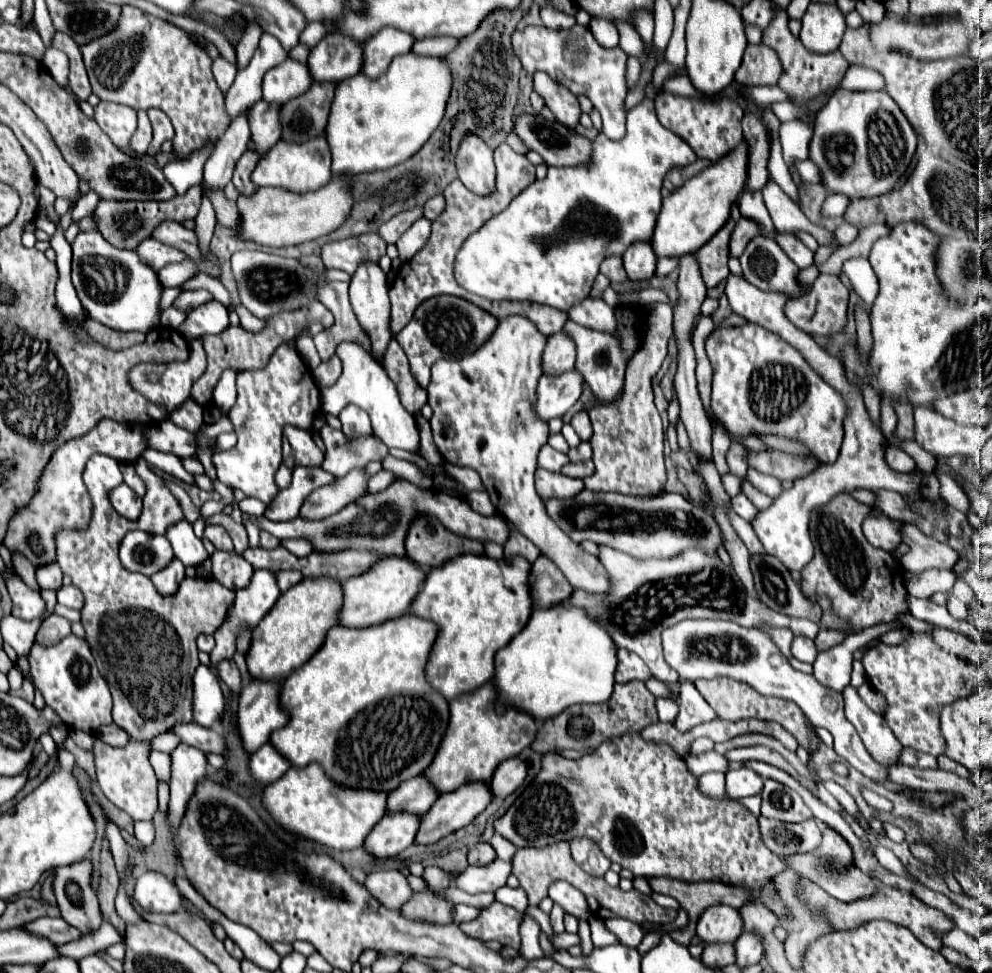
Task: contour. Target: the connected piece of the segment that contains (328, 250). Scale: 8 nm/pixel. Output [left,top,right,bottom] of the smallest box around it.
[321,233,385,273]

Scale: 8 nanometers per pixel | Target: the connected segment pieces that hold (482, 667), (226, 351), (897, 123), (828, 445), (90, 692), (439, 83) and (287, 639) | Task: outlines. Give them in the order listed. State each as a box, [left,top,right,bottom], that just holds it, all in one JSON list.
[[411,555,533,701],[191,301,333,407],[811,89,917,199],[705,323,845,463],[29,635,113,733],[325,53,453,175],[247,577,343,681]]

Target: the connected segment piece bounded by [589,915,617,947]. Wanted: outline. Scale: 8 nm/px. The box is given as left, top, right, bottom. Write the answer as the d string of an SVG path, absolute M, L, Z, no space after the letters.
M595 915L589 917L589 925L591 925L591 939L593 939L593 947L605 947L605 945L611 945L611 943L617 943L615 935L609 933L603 925L603 921Z

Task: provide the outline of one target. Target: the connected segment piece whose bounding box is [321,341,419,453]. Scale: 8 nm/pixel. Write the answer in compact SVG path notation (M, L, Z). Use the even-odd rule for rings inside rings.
M349 341L339 343L337 357L343 361L343 373L331 387L325 387L321 391L321 409L325 413L337 417L349 403L357 405L363 411L367 411L367 415L371 417L375 435L387 447L397 447L397 449L403 449L409 453L417 453L419 451L417 419L401 405L397 389L395 389L393 381L389 379L389 375L385 373L385 369L357 343L349 343Z

